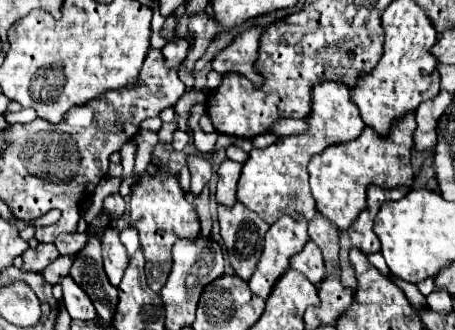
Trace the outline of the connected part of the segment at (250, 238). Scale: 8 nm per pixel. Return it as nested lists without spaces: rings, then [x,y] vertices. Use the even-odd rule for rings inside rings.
[[[235,203],[233,209],[221,209],[219,205],[219,227],[235,275],[249,281],[261,257],[263,239],[269,225],[251,209]]]

